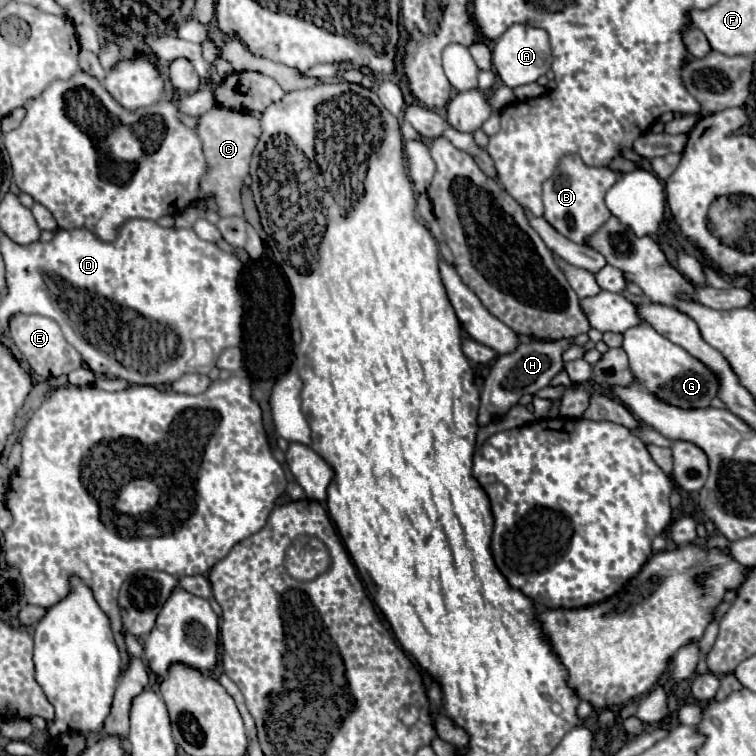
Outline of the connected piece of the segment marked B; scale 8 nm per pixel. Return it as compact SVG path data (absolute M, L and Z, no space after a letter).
M569 154L563 156L555 174L543 184L543 204L545 204L545 220L569 240L581 244L587 236L597 232L599 226L607 222L611 212L607 210L603 198L605 192L617 182L617 172L603 166L587 166L581 156Z

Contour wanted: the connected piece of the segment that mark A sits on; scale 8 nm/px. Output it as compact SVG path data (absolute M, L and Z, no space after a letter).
M513 24L505 30L501 38L497 38L493 46L493 66L499 74L499 78L509 86L523 86L529 82L535 82L539 76L544 76L550 70L552 63L552 51L549 36L543 28L527 26L527 24Z

